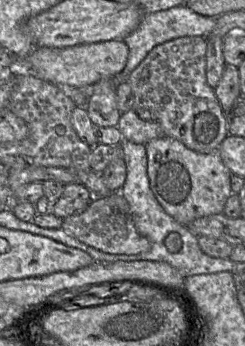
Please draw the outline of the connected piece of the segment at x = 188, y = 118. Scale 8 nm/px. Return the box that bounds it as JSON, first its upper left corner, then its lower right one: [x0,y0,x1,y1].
[128,36,228,153]

